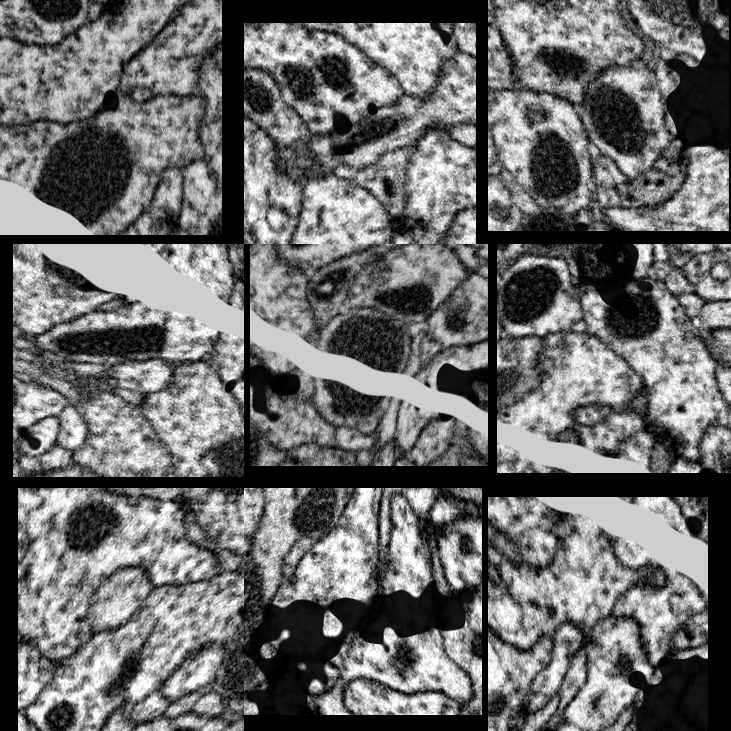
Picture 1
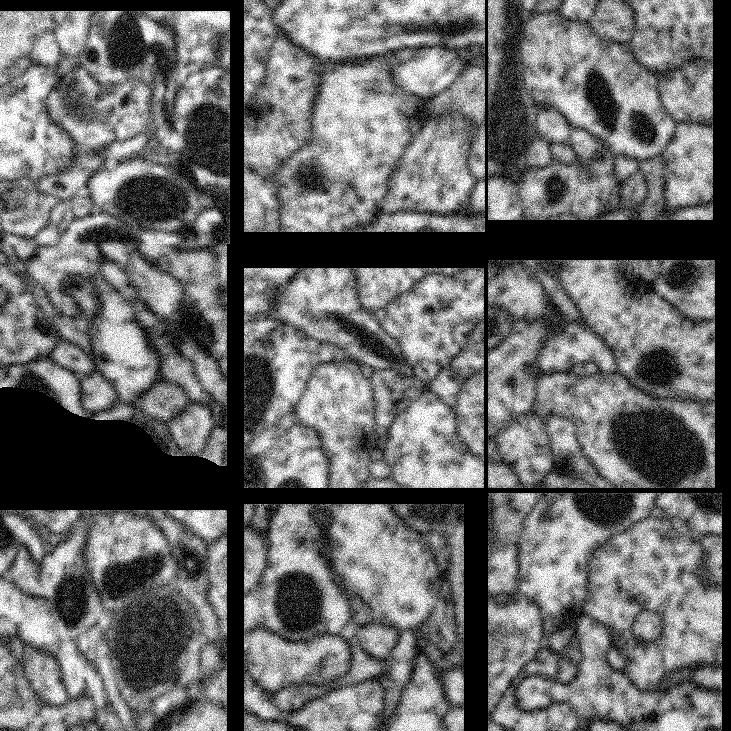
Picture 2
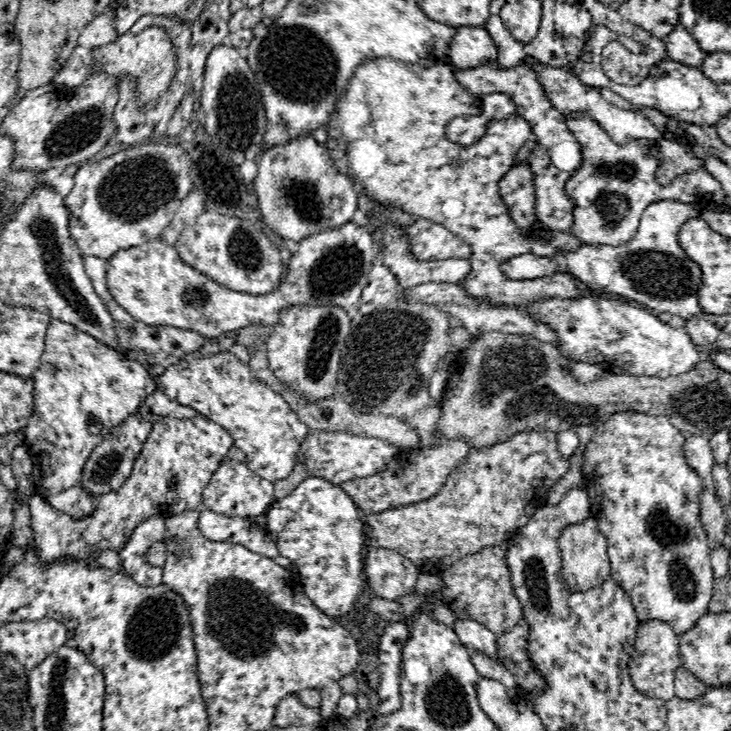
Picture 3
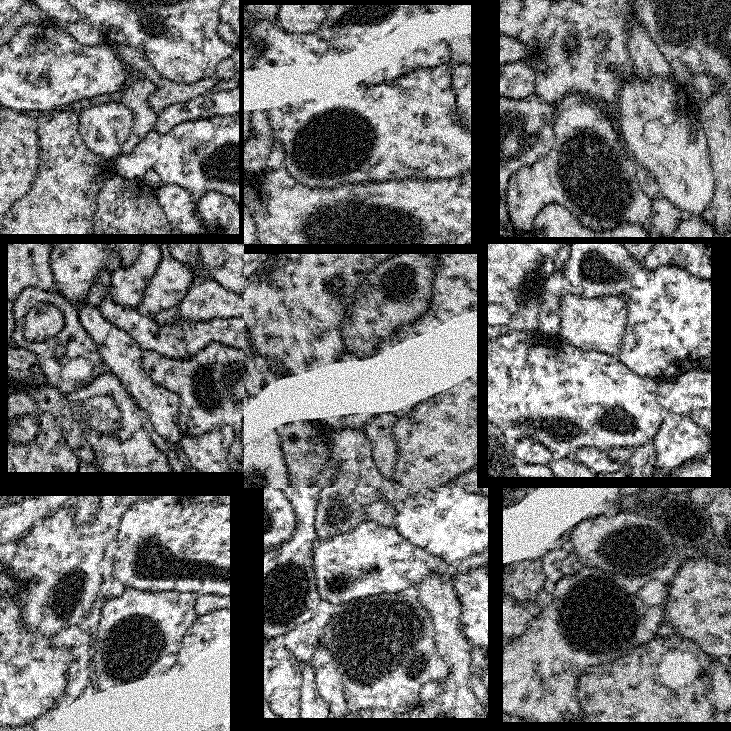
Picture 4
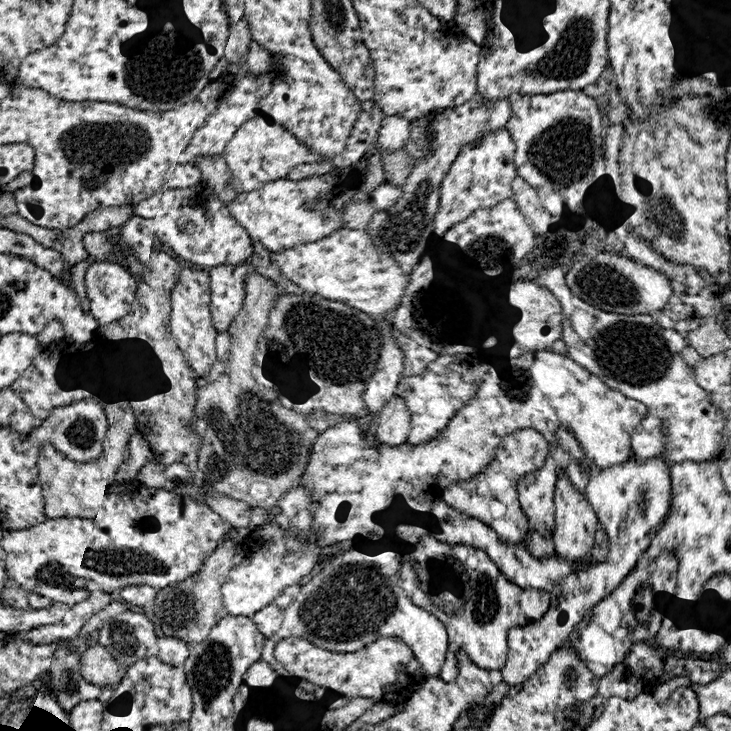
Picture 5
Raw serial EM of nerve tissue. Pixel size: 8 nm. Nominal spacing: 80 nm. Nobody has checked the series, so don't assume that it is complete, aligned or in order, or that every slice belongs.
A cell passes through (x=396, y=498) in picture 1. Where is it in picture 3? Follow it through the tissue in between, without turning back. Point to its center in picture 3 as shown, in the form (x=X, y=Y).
(x=651, y=271)

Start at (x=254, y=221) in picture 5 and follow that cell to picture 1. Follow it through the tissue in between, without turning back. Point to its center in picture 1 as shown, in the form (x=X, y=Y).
(x=342, y=243)

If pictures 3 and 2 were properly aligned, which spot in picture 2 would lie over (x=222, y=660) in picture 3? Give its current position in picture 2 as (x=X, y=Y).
(x=706, y=431)

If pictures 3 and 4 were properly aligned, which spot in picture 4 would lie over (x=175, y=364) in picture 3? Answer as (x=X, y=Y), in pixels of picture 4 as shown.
(x=331, y=454)

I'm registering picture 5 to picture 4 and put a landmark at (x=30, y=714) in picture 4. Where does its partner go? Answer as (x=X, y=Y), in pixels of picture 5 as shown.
(x=662, y=240)

